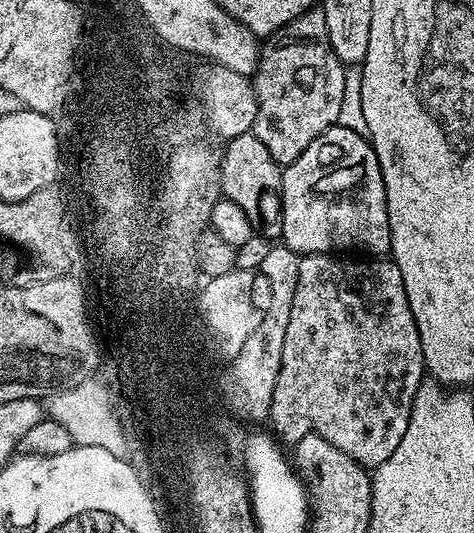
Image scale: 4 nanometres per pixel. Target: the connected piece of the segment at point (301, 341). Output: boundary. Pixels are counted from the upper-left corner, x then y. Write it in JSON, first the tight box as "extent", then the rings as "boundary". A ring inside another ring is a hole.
{"extent":[271,253,426,469],"boundary":[[[332,253],[306,255],[298,265],[298,283],[294,289],[294,301],[290,309],[290,325],[286,325],[286,345],[282,345],[282,365],[278,369],[278,381],[274,385],[272,398],[271,430],[275,438],[284,445],[295,445],[307,435],[321,435],[330,441],[346,457],[361,463],[366,469],[374,469],[394,454],[394,449],[406,437],[406,425],[410,425],[410,409],[414,405],[414,393],[418,393],[421,383],[426,379],[422,341],[418,337],[418,325],[414,325],[414,313],[410,313],[410,301],[406,301],[406,289],[398,265],[388,257],[364,257],[361,263],[352,259],[335,259]]]}

